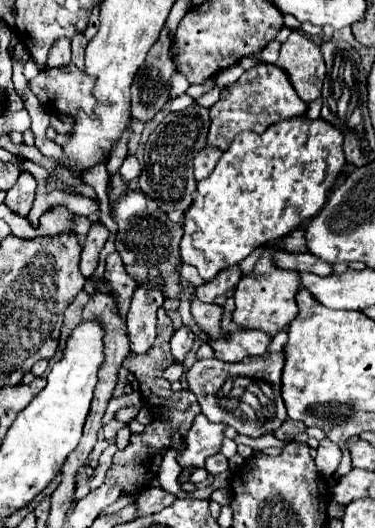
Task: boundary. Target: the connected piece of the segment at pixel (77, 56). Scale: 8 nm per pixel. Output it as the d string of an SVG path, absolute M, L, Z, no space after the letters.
M78 35L72 39L72 63L84 71L84 53L86 53L86 45L88 45L88 39L84 35Z

